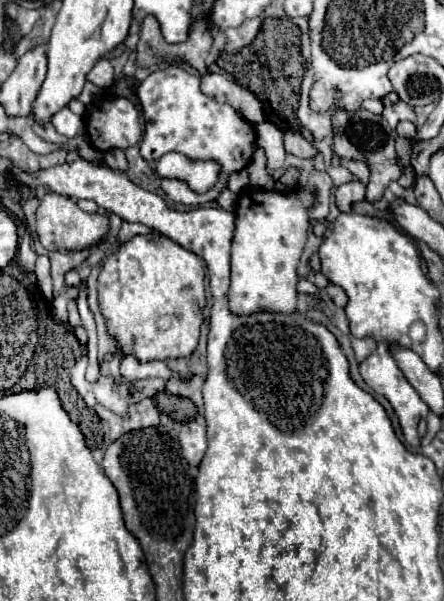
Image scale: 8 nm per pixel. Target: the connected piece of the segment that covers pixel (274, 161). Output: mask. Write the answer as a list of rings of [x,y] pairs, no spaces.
[[[261,122],[255,126],[257,132],[257,146],[265,150],[267,168],[277,170],[283,166],[285,160],[285,146],[283,146],[283,132],[275,128],[271,122]]]

